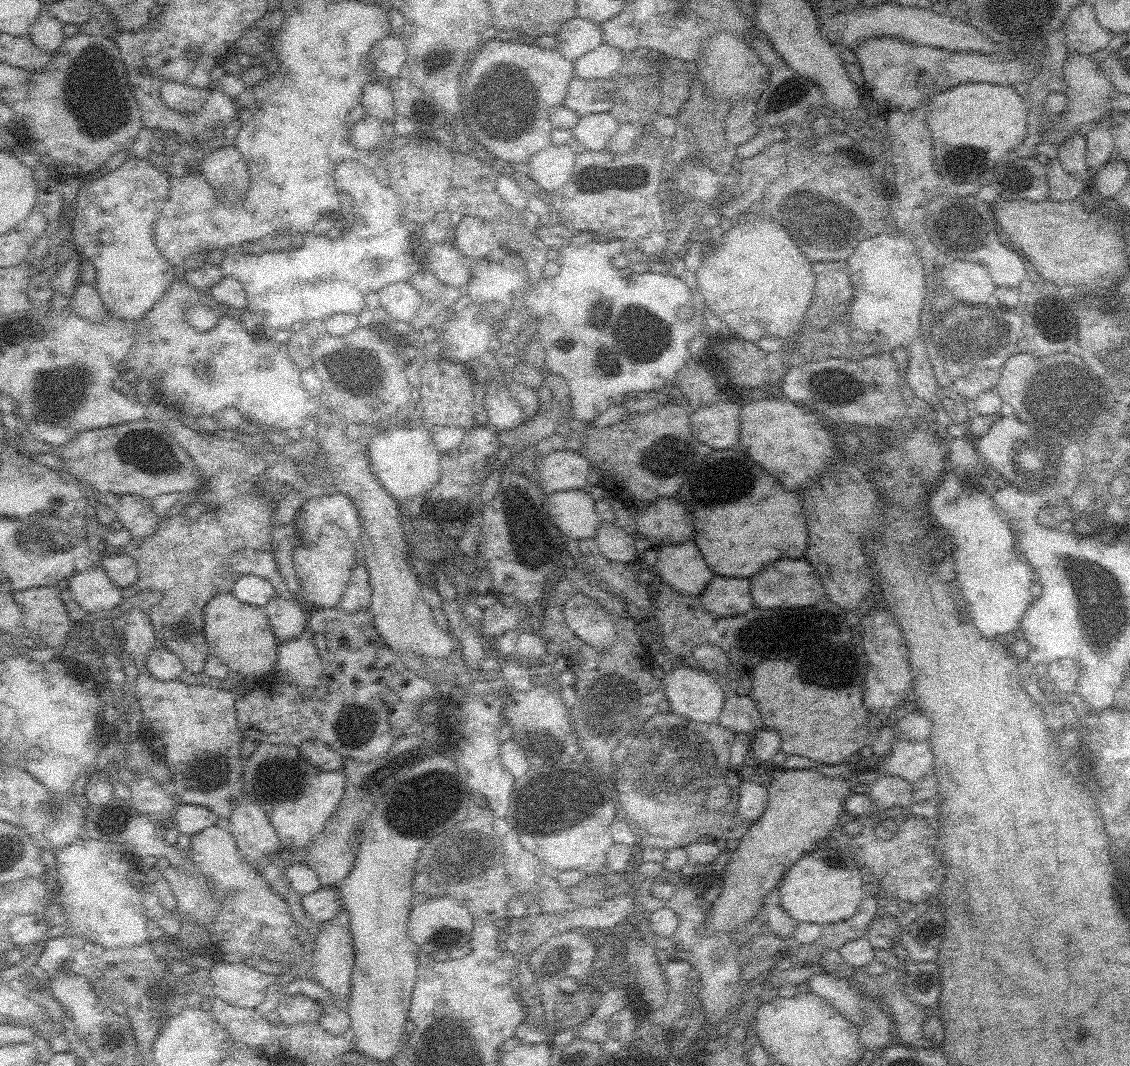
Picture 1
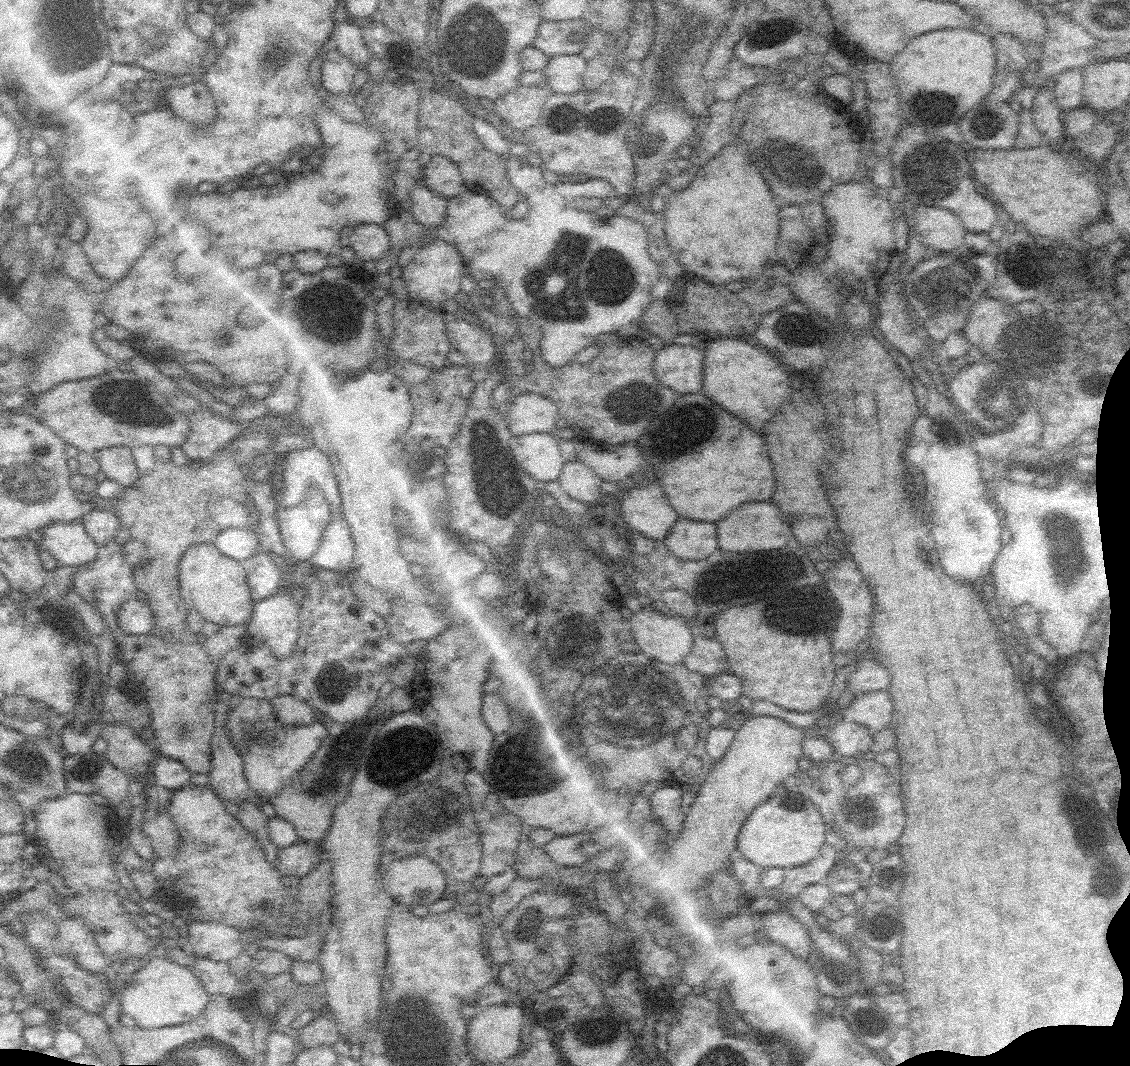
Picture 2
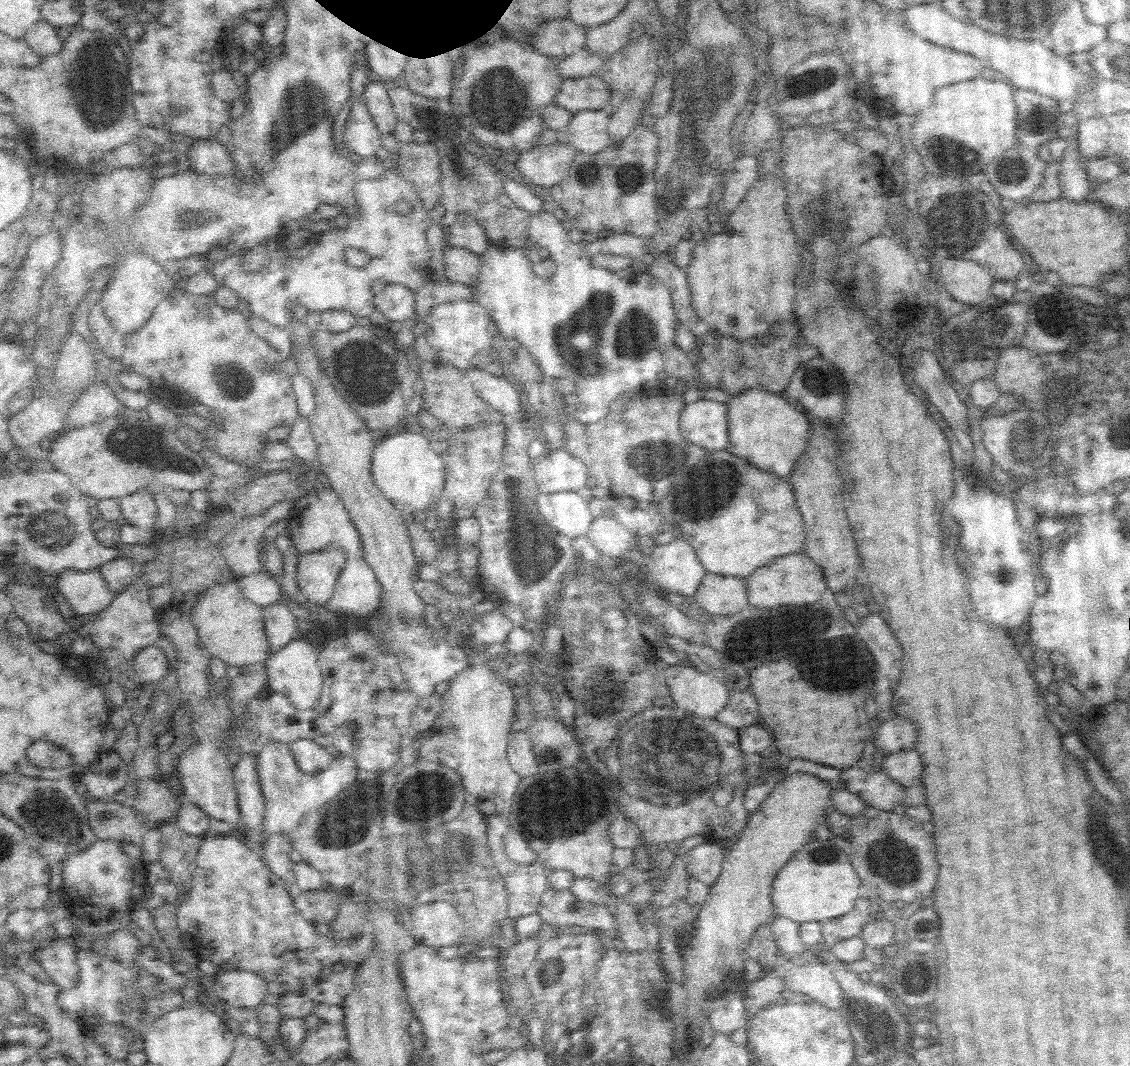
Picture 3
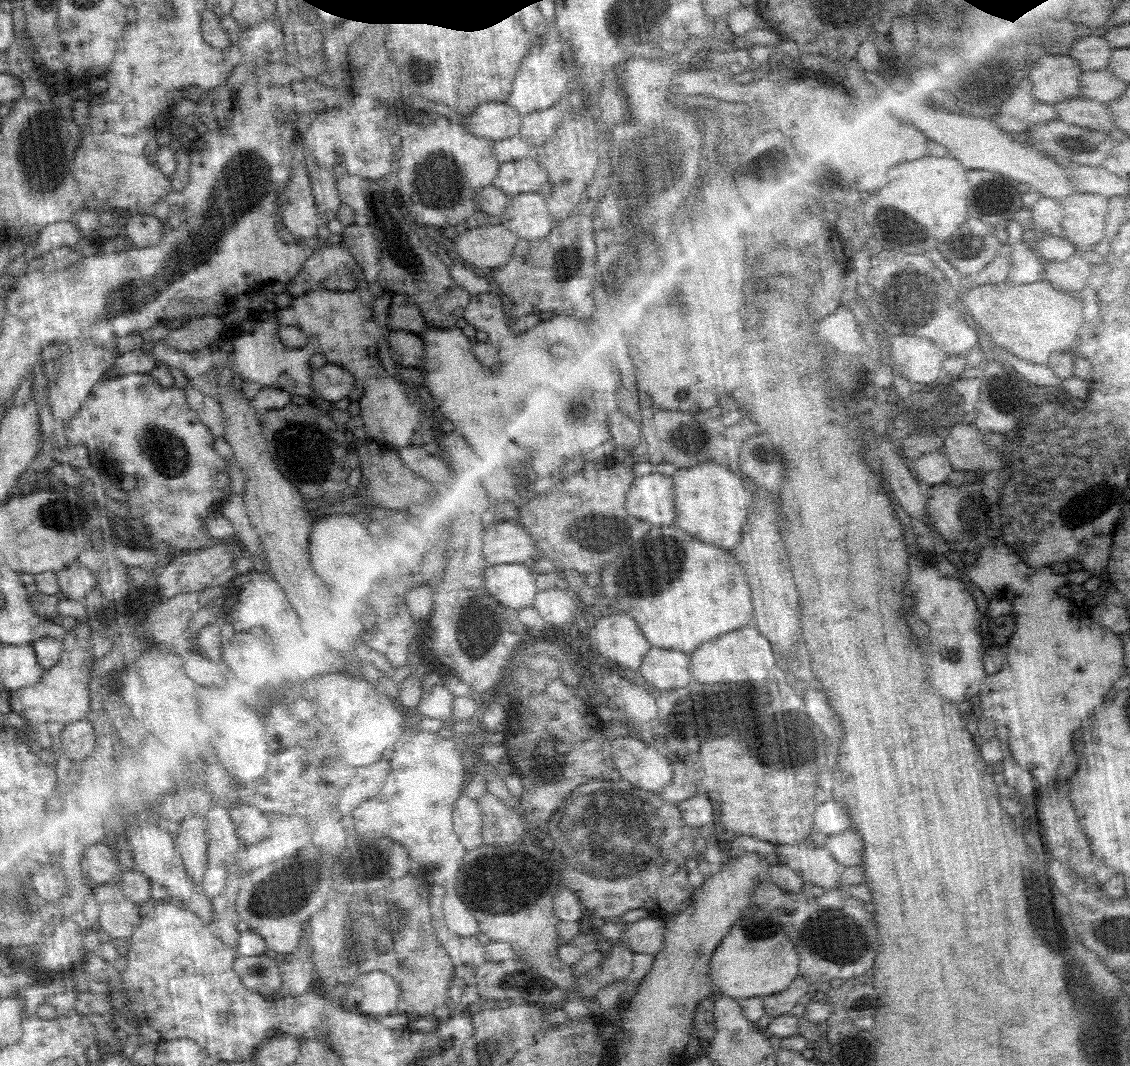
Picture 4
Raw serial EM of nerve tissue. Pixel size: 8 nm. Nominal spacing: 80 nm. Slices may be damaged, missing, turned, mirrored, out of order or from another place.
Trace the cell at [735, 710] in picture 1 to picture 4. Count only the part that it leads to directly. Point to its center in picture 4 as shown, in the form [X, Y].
[685, 783]

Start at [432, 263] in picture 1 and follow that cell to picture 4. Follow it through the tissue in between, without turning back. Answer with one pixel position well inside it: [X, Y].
[408, 349]

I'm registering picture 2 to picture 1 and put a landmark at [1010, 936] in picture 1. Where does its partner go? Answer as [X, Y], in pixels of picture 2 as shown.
[973, 884]

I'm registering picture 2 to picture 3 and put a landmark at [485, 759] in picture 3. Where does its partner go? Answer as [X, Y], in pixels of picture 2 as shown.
[463, 716]

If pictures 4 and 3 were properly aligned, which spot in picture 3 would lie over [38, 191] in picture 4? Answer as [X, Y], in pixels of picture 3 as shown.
[96, 116]

